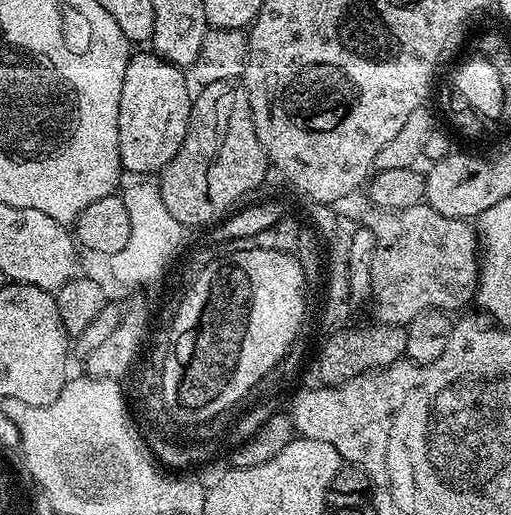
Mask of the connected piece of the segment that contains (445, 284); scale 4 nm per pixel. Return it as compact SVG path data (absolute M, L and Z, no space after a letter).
M361 198L352 216L361 220L372 231L376 245L372 248L372 300L380 307L379 319L385 324L407 326L418 314L433 310L453 310L471 305L480 284L478 259L478 232L468 220L451 220L427 202L410 206L406 210L390 212L373 206Z

